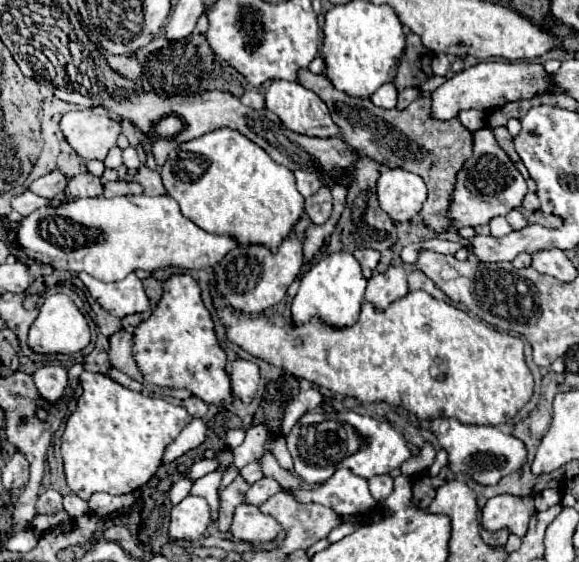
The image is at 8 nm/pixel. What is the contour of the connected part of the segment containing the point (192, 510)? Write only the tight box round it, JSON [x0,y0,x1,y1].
[169,496,211,540]

